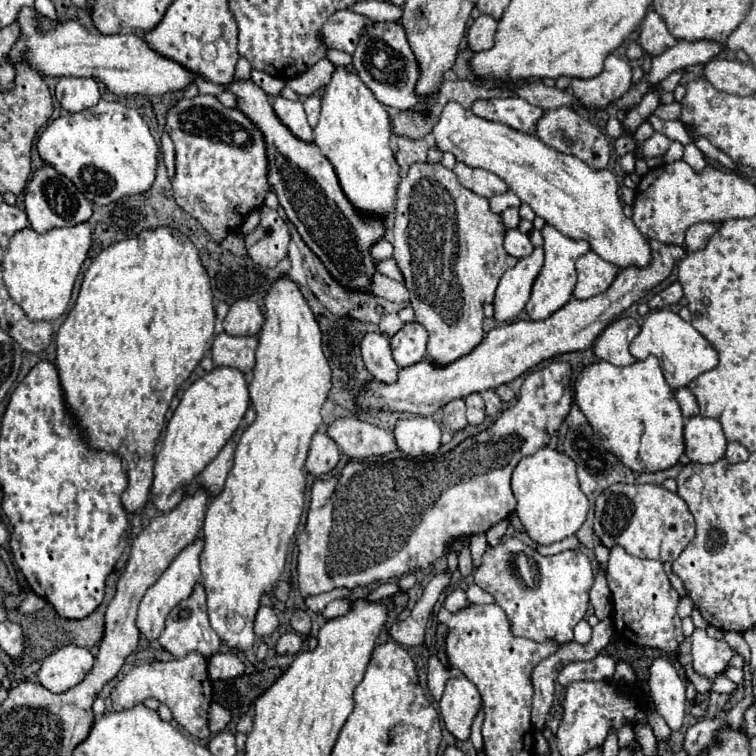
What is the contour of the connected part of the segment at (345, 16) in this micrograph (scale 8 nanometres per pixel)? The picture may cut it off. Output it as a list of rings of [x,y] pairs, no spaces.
[[[338,10],[326,20],[322,28],[324,44],[328,48],[352,54],[356,50],[356,40],[360,40],[360,32],[364,32],[368,24],[374,24],[368,16],[356,14],[352,10]]]

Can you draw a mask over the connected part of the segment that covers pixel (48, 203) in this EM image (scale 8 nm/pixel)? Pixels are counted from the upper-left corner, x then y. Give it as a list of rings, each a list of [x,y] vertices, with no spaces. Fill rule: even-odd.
[[[42,166],[38,172],[34,172],[26,188],[24,206],[32,230],[36,230],[38,234],[46,234],[52,228],[60,228],[60,226],[76,226],[80,222],[90,220],[92,216],[92,204],[84,200],[84,196],[76,190],[76,186],[66,176],[58,174],[52,166]]]

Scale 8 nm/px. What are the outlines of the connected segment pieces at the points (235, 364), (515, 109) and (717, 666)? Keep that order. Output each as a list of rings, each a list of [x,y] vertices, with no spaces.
[[[226,332],[218,334],[212,344],[212,360],[216,366],[236,368],[240,372],[250,372],[254,368],[254,352],[258,338],[256,336],[230,336]]]
[[[508,96],[498,100],[476,100],[472,104],[472,112],[484,120],[502,122],[508,124],[510,128],[528,134],[536,132],[536,120],[544,114],[542,108],[528,104],[520,96]]]
[[[694,630],[692,634],[692,668],[696,674],[706,678],[716,678],[724,674],[730,664],[730,658],[736,652],[728,642],[718,642],[706,634],[706,630]]]

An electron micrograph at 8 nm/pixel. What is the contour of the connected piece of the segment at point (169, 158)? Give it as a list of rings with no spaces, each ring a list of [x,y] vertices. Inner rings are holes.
[[[166,132],[162,134],[162,154],[164,154],[164,164],[168,168],[168,176],[172,178],[174,176],[174,144]]]

